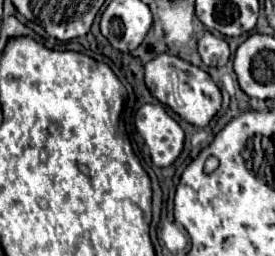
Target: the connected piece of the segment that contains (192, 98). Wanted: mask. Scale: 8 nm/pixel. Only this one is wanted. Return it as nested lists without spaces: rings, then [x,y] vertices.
[[[161,53],[145,65],[145,85],[155,99],[171,107],[181,119],[185,119],[195,127],[209,125],[209,121],[215,117],[215,113],[221,109],[223,103],[221,89],[209,77],[207,71],[169,53]]]

